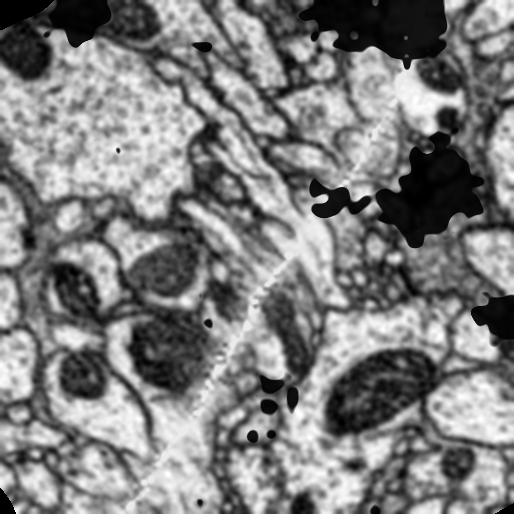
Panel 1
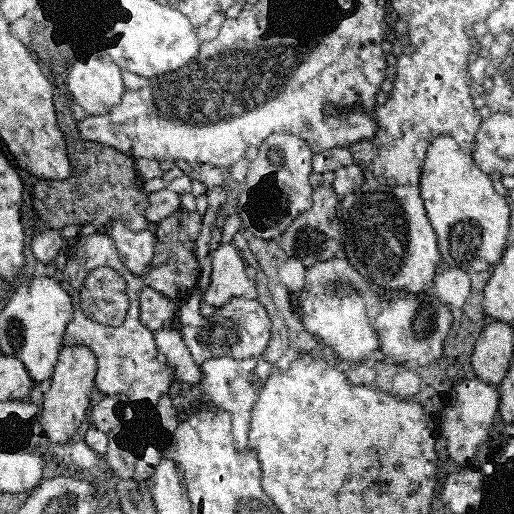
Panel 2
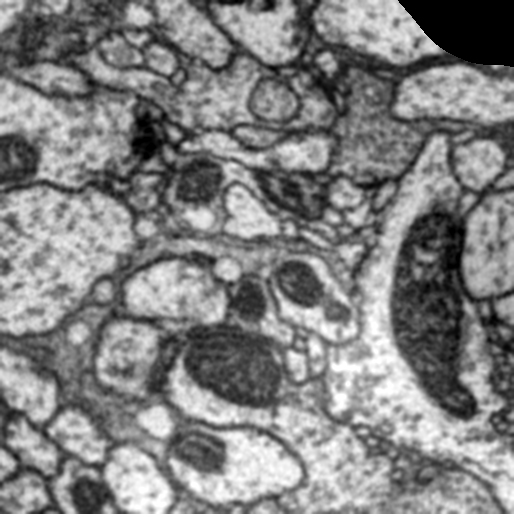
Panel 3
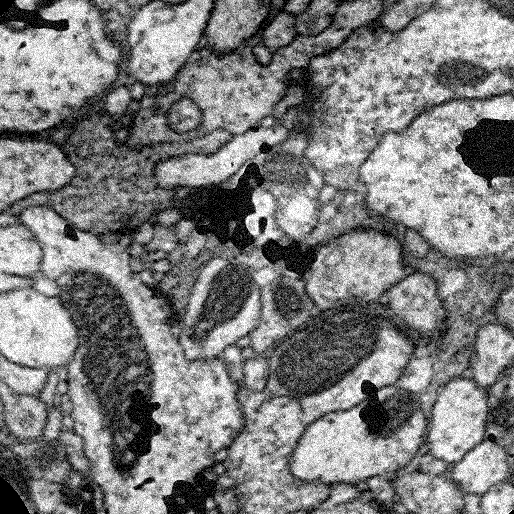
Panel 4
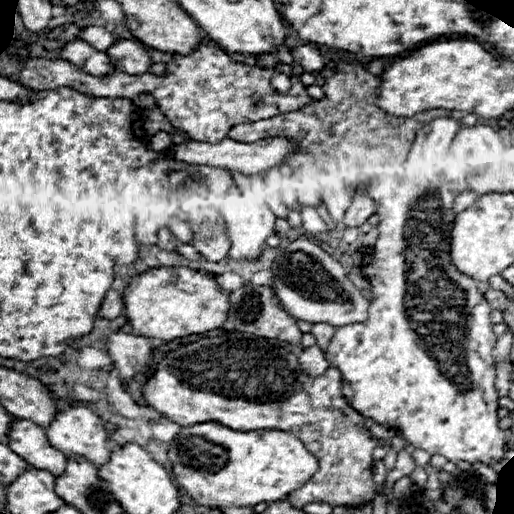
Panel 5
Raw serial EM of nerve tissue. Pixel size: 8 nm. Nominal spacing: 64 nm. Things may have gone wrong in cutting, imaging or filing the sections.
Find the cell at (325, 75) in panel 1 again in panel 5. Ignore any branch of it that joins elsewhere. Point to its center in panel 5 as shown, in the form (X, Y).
(128, 57)

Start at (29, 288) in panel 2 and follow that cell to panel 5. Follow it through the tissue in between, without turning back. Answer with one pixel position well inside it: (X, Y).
(250, 26)

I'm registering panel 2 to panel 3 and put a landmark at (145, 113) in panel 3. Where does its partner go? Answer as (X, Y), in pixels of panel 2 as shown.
(167, 413)

